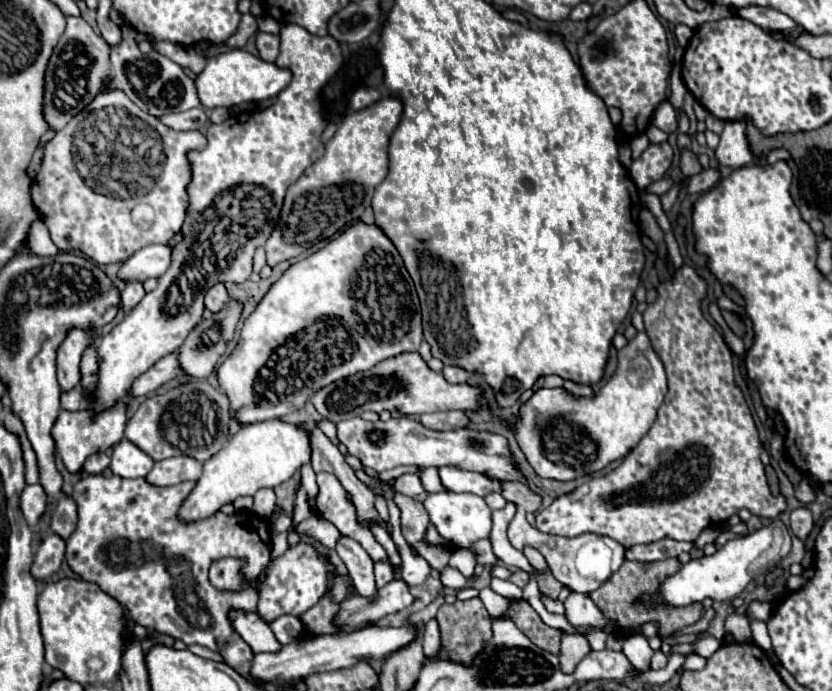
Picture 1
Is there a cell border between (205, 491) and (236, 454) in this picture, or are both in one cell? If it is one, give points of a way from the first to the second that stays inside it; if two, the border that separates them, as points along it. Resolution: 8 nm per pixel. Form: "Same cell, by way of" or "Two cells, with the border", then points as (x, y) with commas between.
Same cell, by way of (223, 475)

